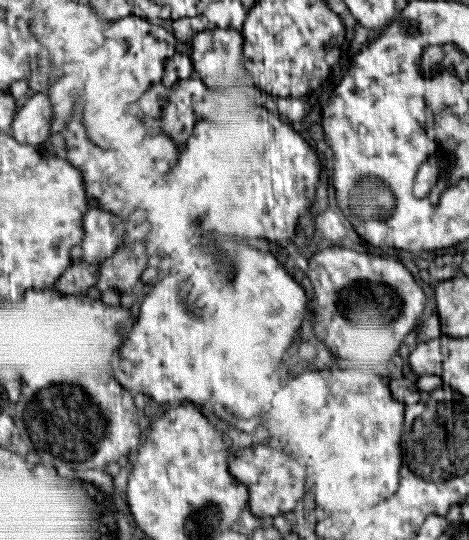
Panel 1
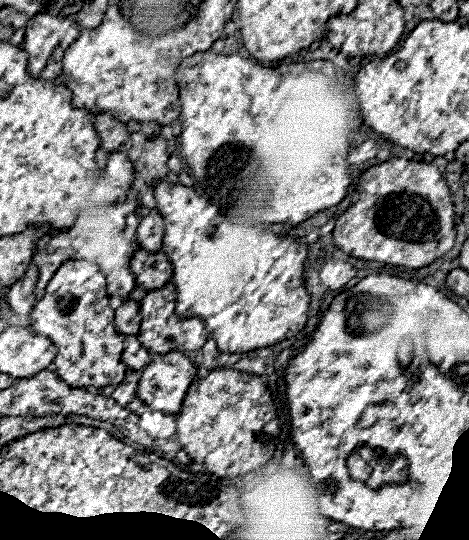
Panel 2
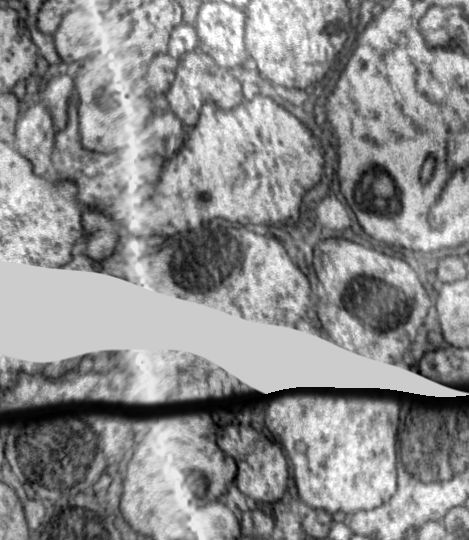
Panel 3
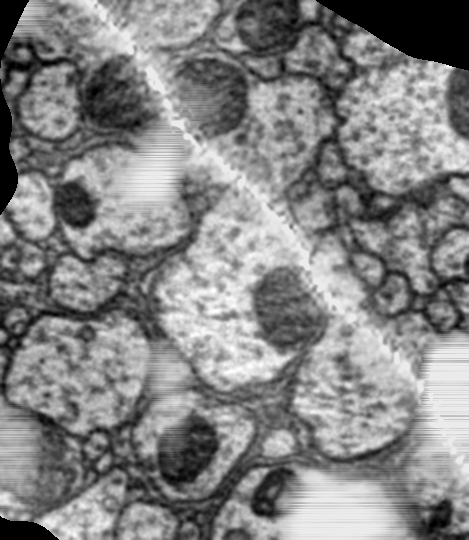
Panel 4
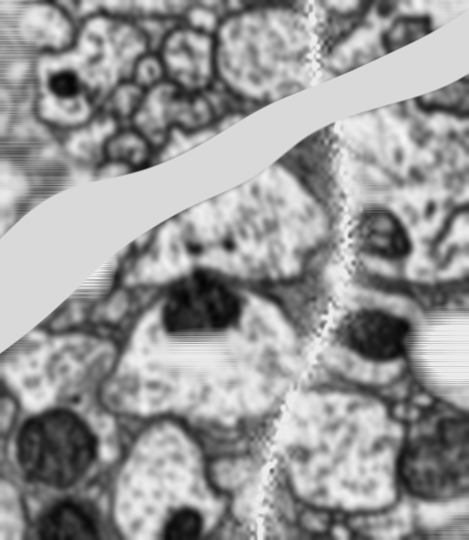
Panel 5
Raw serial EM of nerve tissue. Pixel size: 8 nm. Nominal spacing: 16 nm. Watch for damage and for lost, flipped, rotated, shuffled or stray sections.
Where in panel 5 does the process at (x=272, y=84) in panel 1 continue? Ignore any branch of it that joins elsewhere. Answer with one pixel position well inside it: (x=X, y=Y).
(x=264, y=54)

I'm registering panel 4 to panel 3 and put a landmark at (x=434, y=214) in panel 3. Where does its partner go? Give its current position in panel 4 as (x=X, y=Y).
(x=241, y=539)

